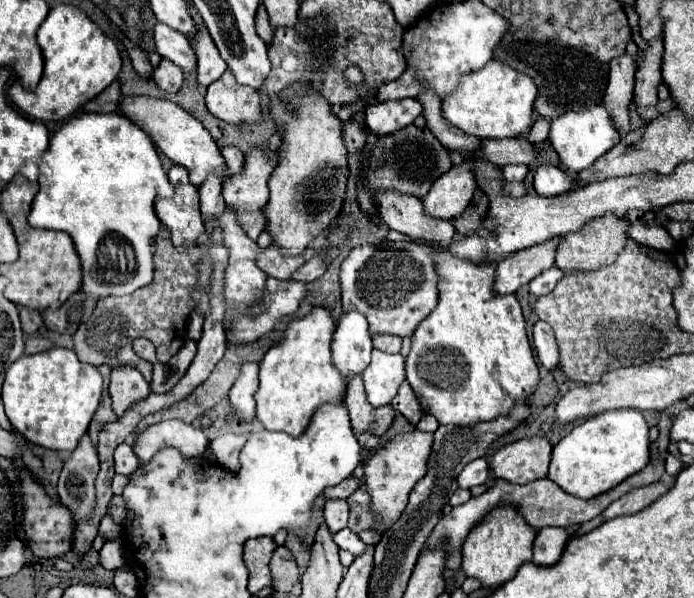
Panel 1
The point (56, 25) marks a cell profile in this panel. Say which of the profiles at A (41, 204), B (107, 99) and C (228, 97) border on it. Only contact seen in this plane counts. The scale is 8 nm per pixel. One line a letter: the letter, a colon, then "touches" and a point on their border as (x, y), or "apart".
A: touches (70, 117)
B: touches (102, 91)
C: apart

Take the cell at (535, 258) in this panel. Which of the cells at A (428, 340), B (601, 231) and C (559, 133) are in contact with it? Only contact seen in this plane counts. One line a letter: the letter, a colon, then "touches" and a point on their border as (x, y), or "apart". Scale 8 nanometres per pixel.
A: touches (494, 285)
B: touches (556, 250)
C: apart

